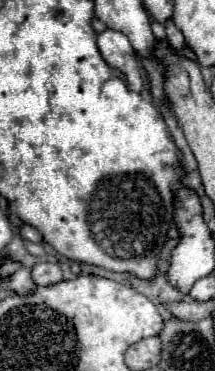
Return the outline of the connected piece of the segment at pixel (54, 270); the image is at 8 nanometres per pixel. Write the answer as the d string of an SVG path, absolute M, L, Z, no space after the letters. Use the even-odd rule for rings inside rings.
M38 262L32 268L32 278L36 284L40 286L48 286L48 284L56 284L62 280L62 270L58 264L52 262Z

